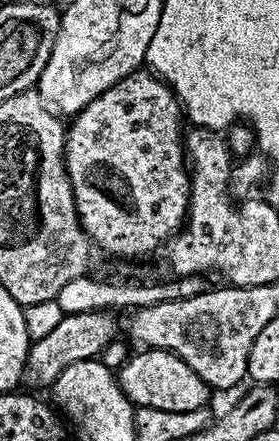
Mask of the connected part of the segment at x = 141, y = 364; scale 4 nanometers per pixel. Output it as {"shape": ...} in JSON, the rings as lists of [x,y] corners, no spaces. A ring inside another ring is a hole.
{"shape":[[[142,348],[125,366],[119,369],[121,389],[134,406],[143,408],[157,408],[159,411],[187,412],[195,411],[210,404],[211,390],[205,385],[191,367],[174,353],[162,349]]]}

